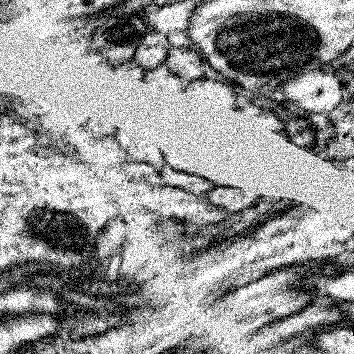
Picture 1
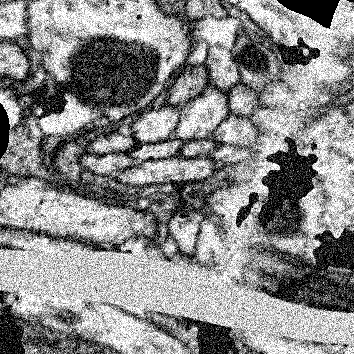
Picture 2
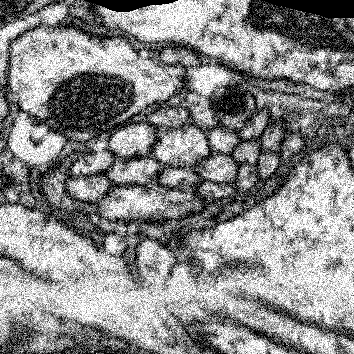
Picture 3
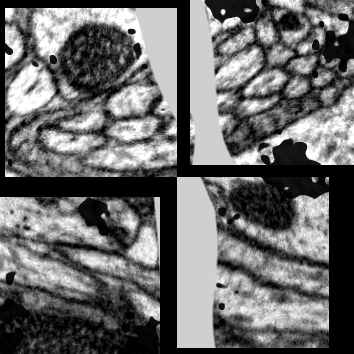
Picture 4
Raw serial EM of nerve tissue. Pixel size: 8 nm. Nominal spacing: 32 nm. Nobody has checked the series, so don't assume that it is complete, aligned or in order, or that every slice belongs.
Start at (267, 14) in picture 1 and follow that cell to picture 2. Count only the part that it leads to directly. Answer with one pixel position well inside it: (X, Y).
(116, 51)

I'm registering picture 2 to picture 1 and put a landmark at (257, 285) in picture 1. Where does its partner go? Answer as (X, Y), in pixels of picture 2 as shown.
(66, 246)

